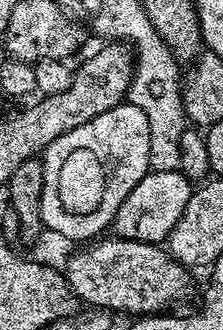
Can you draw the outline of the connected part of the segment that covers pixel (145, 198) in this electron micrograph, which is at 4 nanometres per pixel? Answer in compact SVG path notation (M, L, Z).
M178 170L175 172L149 171L147 176L126 194L126 202L118 206L116 216L112 219L115 235L122 240L137 240L147 244L160 244L167 241L170 230L182 218L182 210L186 210L186 202L190 202L194 188L187 176Z

